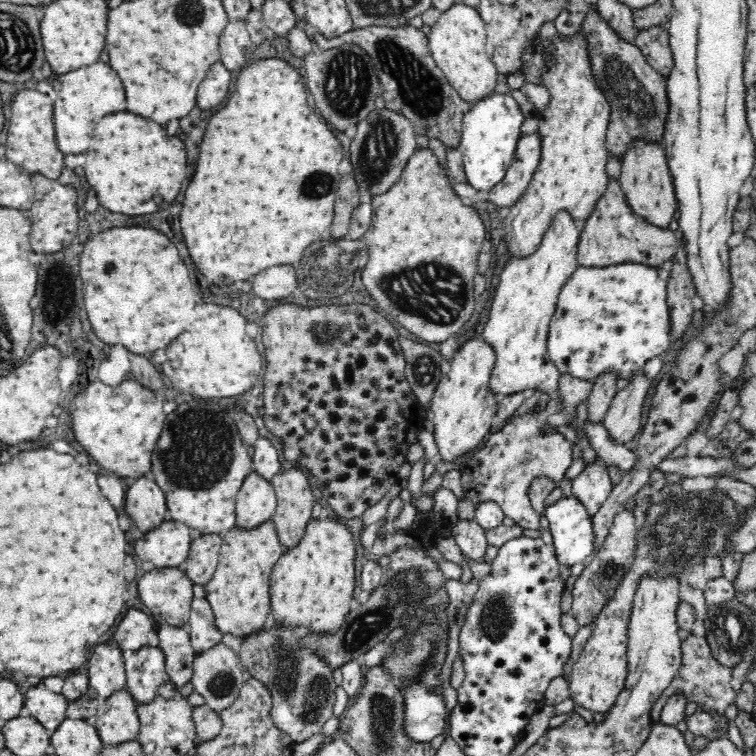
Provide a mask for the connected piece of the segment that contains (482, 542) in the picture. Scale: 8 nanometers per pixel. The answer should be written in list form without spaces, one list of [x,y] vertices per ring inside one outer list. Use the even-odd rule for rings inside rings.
[[[458,519],[450,534],[467,558],[482,562],[489,544],[485,529],[479,523],[472,519]]]

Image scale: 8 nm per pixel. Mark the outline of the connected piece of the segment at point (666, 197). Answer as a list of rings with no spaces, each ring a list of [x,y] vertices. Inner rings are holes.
[[[637,139],[630,144],[629,150],[620,161],[622,174],[619,184],[630,208],[640,217],[645,218],[648,224],[669,228],[668,225],[674,220],[674,214],[678,210],[678,201],[662,146]]]

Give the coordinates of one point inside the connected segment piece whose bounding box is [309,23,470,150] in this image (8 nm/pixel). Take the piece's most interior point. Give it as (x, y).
(412, 84)

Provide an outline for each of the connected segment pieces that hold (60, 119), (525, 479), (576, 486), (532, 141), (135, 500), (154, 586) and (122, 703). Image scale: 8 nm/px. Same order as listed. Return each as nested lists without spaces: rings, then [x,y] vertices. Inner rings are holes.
[[[100,62],[64,74],[53,75],[52,78],[54,78],[52,82],[54,90],[57,92],[53,103],[53,123],[58,148],[64,154],[82,154],[88,150],[88,138],[92,130],[90,126],[94,126],[104,114],[116,114],[126,110],[122,82],[110,70],[108,64],[100,64]]]
[[[540,405],[535,406],[535,410],[511,417],[495,433],[489,434],[484,448],[468,456],[464,460],[464,468],[459,470],[464,498],[475,504],[475,510],[478,504],[491,500],[500,506],[505,516],[530,530],[540,527],[540,515],[531,505],[527,491],[532,480],[545,476],[560,482],[573,461],[574,451],[572,439],[564,431],[538,420],[542,411]]]
[[[598,461],[585,466],[572,480],[571,492],[593,517],[601,509],[613,486],[606,465]]]
[[[538,132],[521,136],[514,162],[506,171],[505,178],[488,192],[487,202],[498,207],[511,207],[528,189],[539,165],[542,139]]]
[[[138,478],[126,492],[126,512],[142,532],[158,528],[166,516],[166,498],[154,480]]]
[[[179,567],[153,569],[138,582],[138,592],[157,626],[187,626],[195,584]]]
[[[126,688],[101,699],[92,722],[104,746],[137,740],[141,728],[137,702]]]

